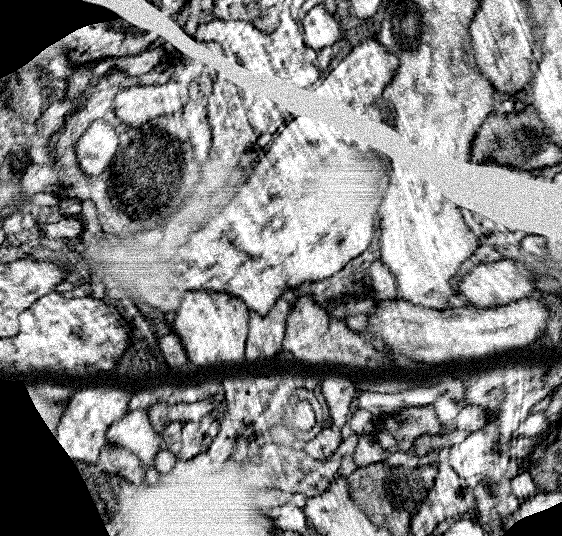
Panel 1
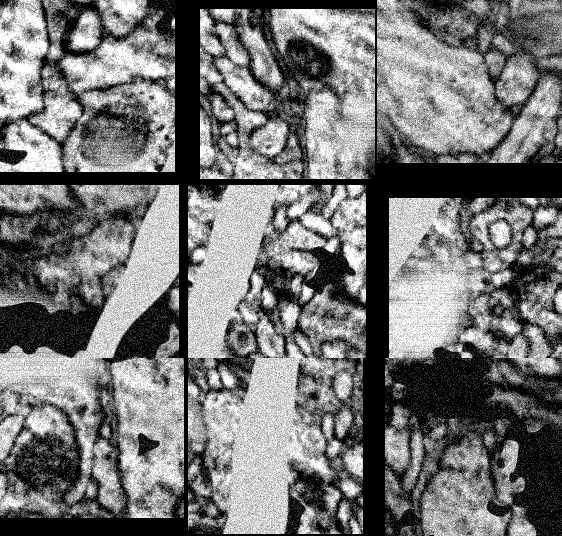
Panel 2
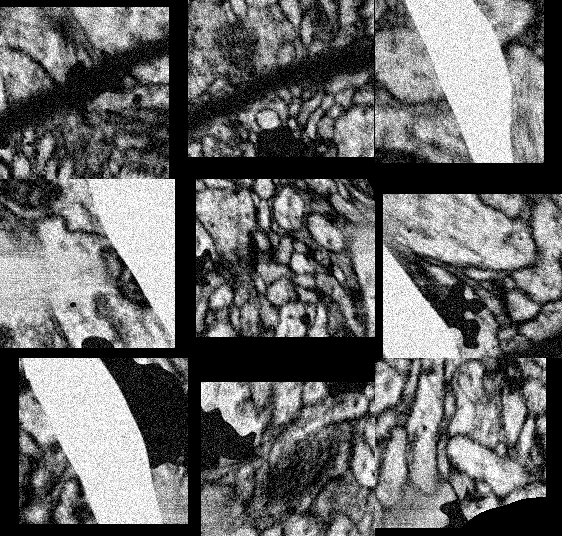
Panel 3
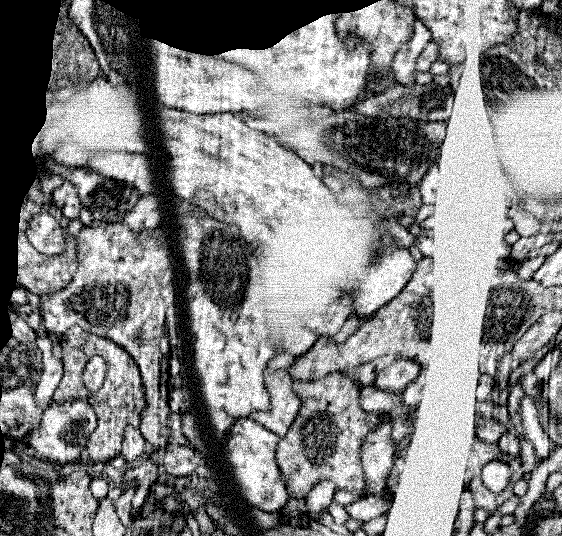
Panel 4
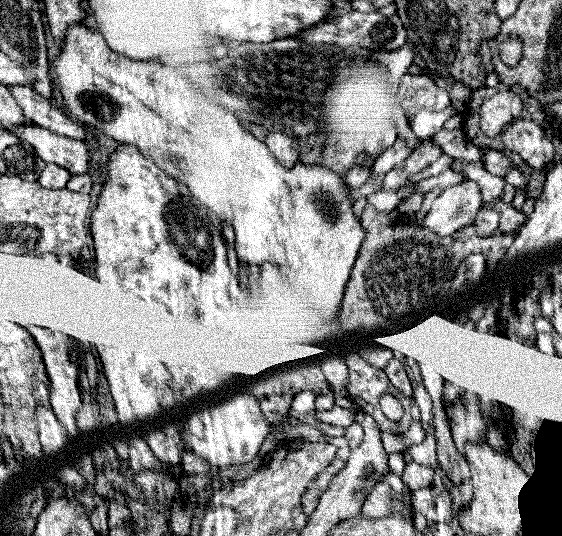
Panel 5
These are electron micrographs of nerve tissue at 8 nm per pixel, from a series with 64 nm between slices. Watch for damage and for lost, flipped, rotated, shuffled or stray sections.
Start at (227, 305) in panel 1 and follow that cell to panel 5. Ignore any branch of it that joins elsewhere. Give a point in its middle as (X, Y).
(224, 424)

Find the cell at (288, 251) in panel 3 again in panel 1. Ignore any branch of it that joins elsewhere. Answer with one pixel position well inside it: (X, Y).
(555, 409)

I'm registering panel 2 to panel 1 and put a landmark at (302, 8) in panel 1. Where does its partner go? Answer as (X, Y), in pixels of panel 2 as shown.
(241, 140)

